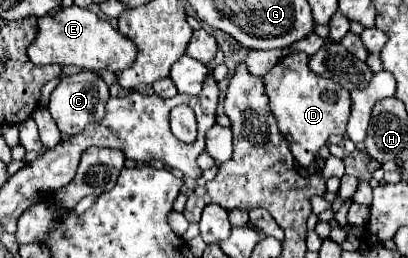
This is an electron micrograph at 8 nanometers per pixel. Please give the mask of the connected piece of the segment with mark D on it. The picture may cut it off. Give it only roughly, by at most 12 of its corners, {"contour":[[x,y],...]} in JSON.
{"contour":[[293,53],[265,75],[279,129],[309,167],[345,135],[349,91]]}

